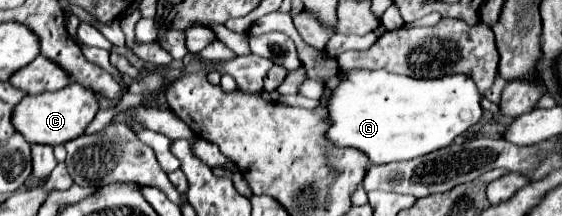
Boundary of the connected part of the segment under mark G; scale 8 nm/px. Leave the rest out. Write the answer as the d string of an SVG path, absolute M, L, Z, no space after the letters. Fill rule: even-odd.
M353 69L343 75L347 77L331 93L329 119L333 125L327 131L327 139L339 147L365 151L371 164L415 159L449 147L457 135L465 133L483 117L483 95L471 77L463 73L439 79L413 79L385 69Z

